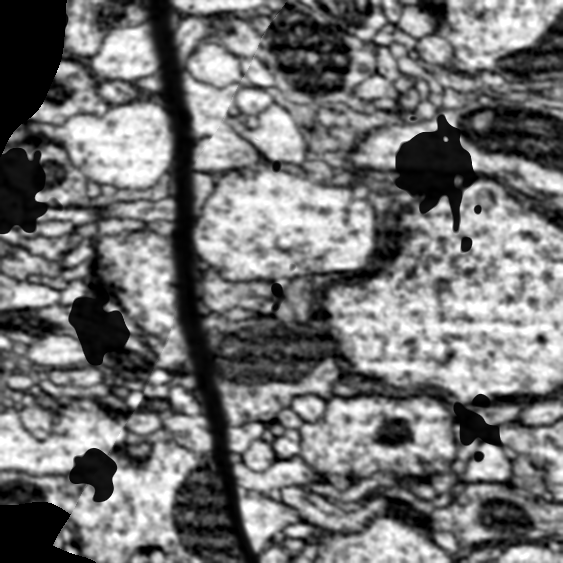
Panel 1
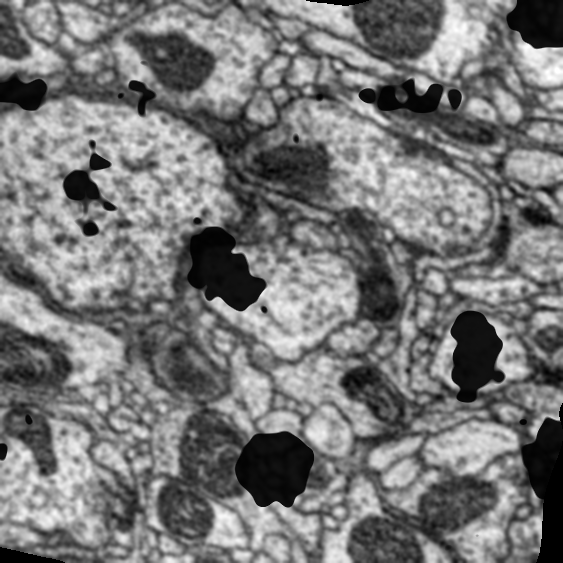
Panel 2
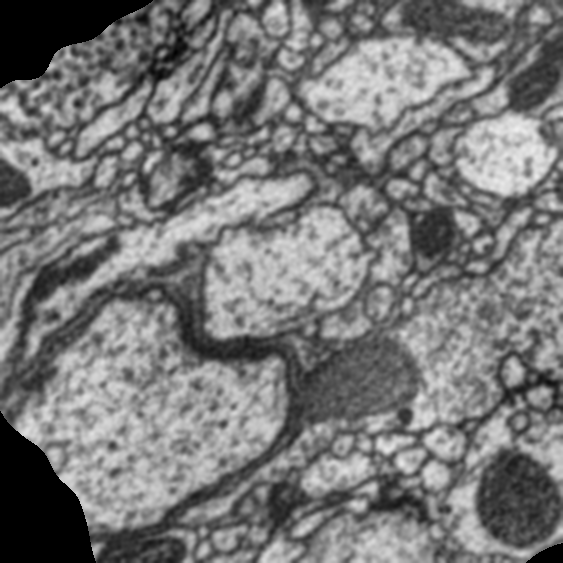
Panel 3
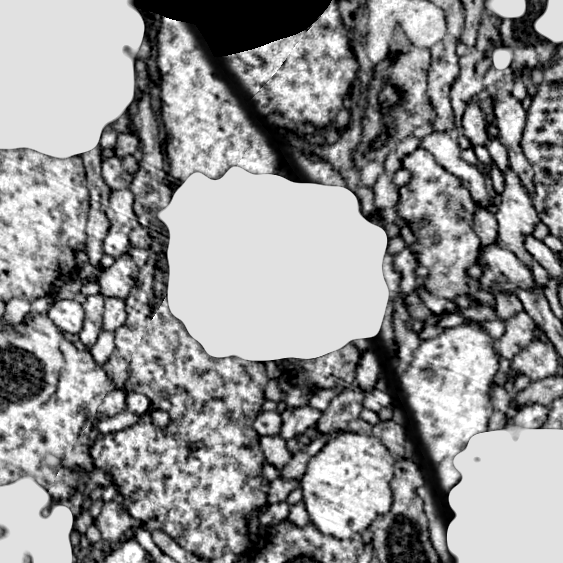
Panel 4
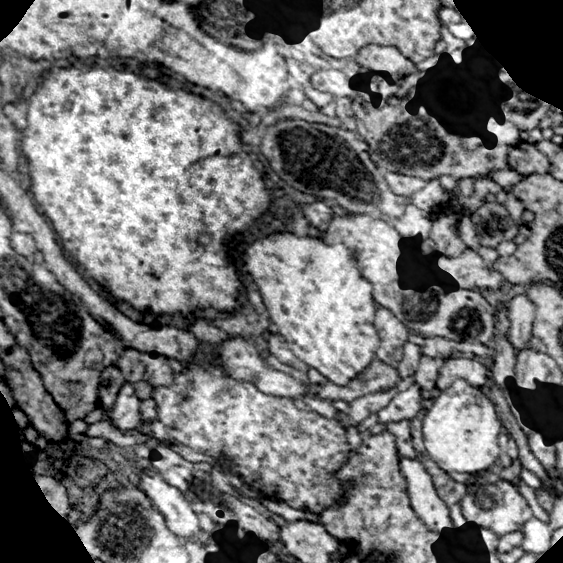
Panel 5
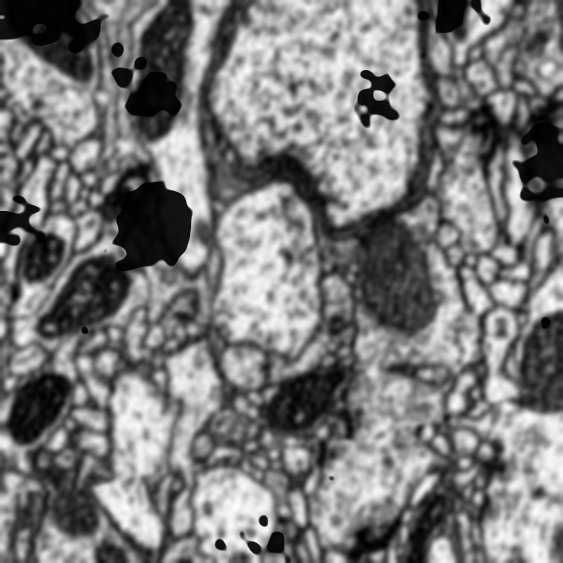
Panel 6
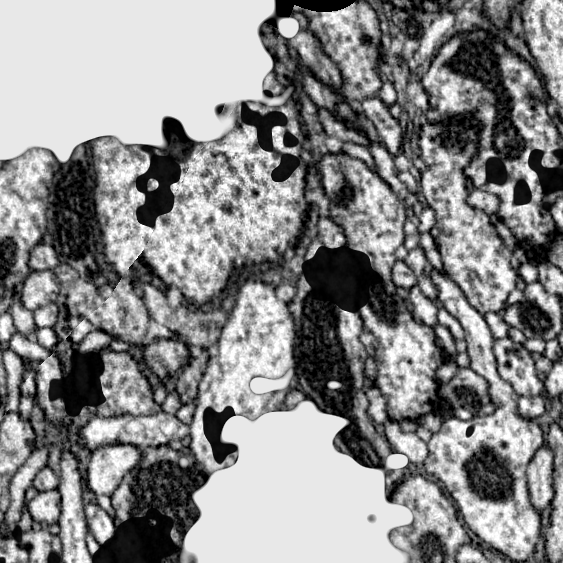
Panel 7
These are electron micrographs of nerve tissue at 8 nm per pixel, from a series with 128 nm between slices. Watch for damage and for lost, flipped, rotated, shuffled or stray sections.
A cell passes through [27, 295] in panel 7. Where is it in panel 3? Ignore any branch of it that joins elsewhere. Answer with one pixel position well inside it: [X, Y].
[437, 474]

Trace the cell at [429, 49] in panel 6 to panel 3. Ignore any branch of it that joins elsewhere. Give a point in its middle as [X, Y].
[441, 364]

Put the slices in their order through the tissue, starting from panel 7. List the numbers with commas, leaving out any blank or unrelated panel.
7, 5, 2, 1, 6, 3, 4

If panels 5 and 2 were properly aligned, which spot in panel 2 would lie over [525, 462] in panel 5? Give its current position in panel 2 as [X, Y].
[538, 392]

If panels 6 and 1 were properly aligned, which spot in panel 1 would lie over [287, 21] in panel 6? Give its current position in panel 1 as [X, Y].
[557, 269]

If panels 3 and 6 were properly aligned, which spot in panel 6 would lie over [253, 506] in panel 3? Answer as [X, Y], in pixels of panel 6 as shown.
[457, 123]

